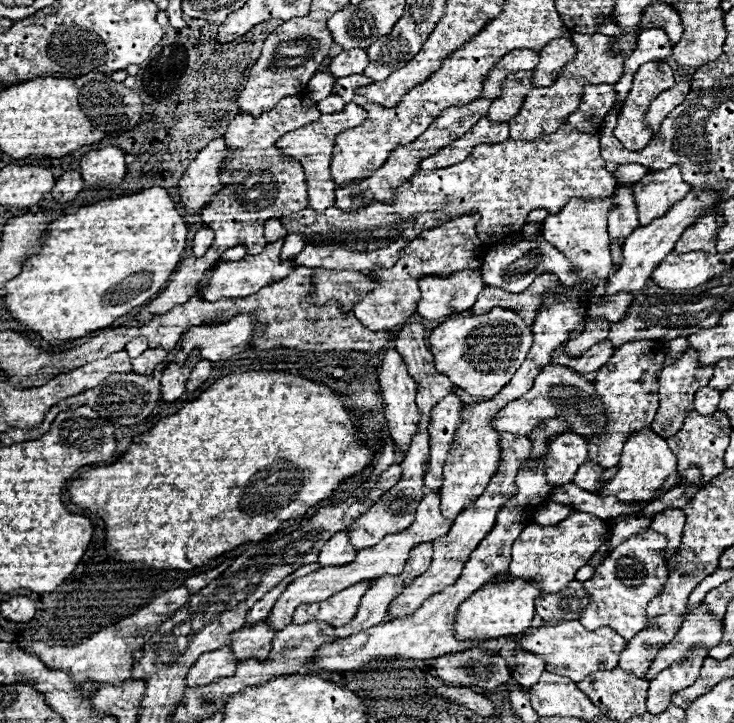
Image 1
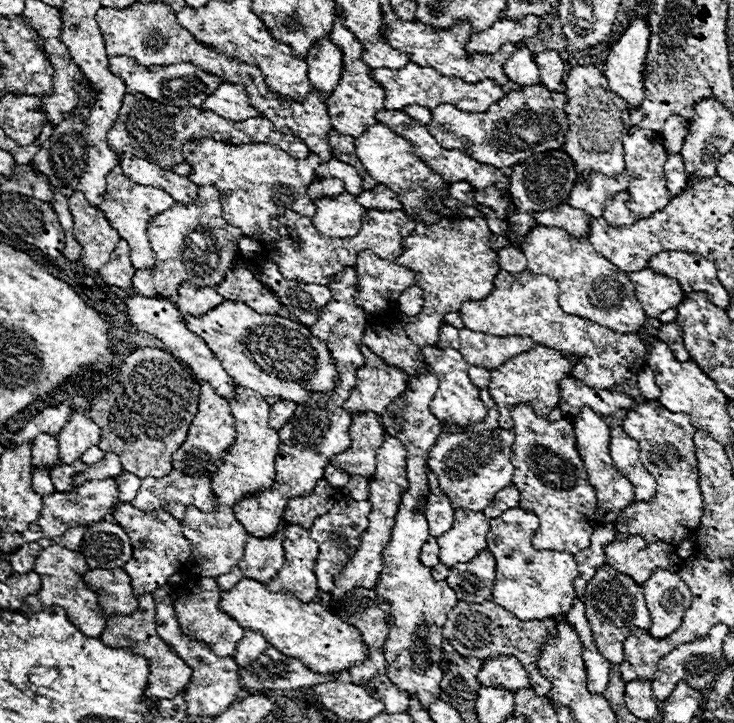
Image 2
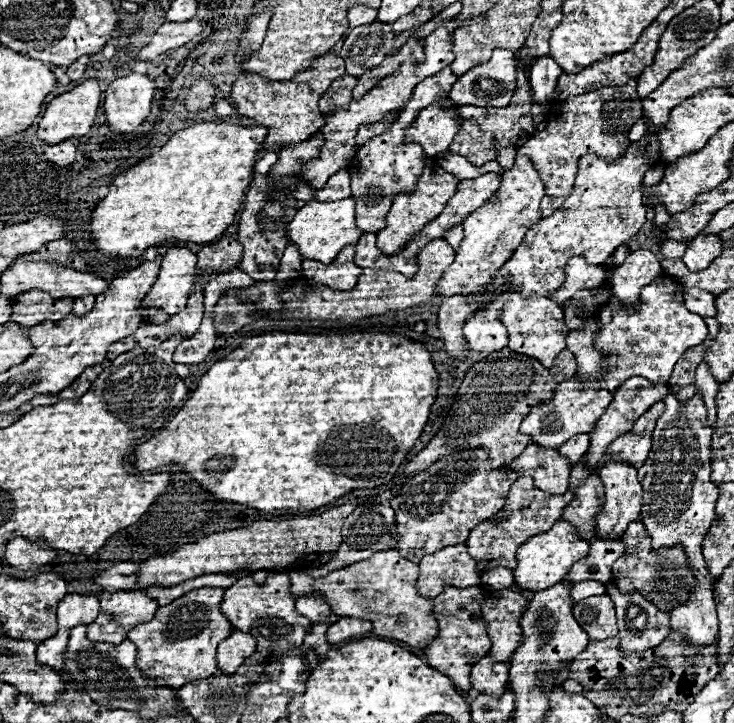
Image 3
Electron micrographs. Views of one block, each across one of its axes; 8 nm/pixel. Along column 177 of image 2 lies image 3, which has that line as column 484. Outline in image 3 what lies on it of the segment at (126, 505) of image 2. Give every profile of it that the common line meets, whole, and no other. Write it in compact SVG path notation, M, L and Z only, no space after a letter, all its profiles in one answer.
M520 476L512 484L508 498L502 506L502 512L506 518L502 522L488 518L488 520L480 522L478 526L474 526L474 530L470 530L470 538L466 540L466 546L468 546L470 556L476 558L476 566L480 566L480 574L488 572L496 566L514 570L516 568L516 550L534 534L542 534L542 532L550 530L560 520L562 510L570 500L572 500L572 490L568 490L566 494L546 494L534 486L532 478Z

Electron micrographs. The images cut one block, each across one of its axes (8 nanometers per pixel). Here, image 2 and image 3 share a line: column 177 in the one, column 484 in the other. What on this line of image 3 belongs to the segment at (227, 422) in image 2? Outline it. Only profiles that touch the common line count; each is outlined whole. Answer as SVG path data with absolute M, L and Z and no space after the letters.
M462 450L456 454L448 454L430 468L426 468L424 472L420 472L418 476L414 476L408 484L404 484L402 492L390 500L390 506L396 510L396 534L398 534L396 550L400 550L404 558L418 564L426 554L432 554L444 546L456 546L460 542L466 542L470 530L476 524L494 516L504 506L508 490L518 476L508 466L492 470L486 460L488 454L484 450Z

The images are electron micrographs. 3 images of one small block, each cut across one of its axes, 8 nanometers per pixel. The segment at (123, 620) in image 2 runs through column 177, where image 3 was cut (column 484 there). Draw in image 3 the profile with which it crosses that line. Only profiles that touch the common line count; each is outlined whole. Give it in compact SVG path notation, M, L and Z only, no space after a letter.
M490 654L482 656L472 666L472 672L470 672L472 690L488 696L504 694L508 684L508 670L510 670L510 662L494 662Z

